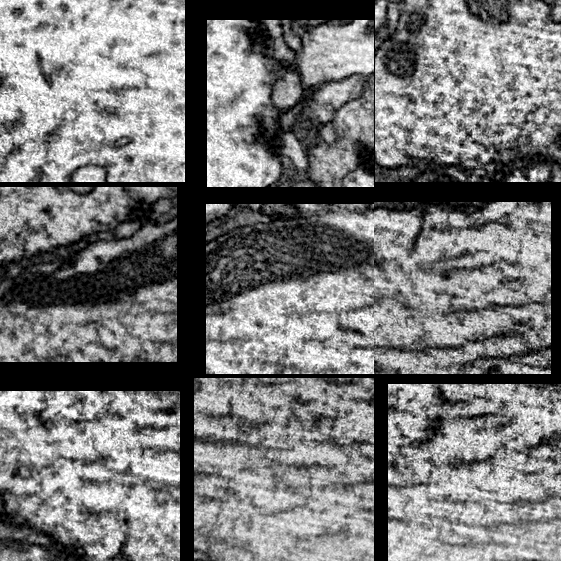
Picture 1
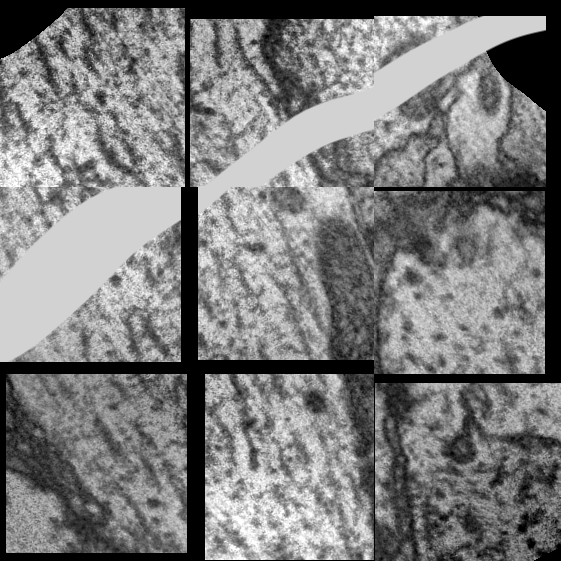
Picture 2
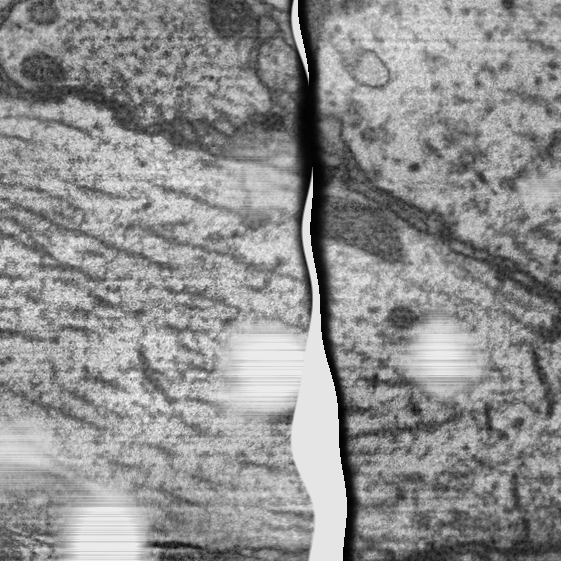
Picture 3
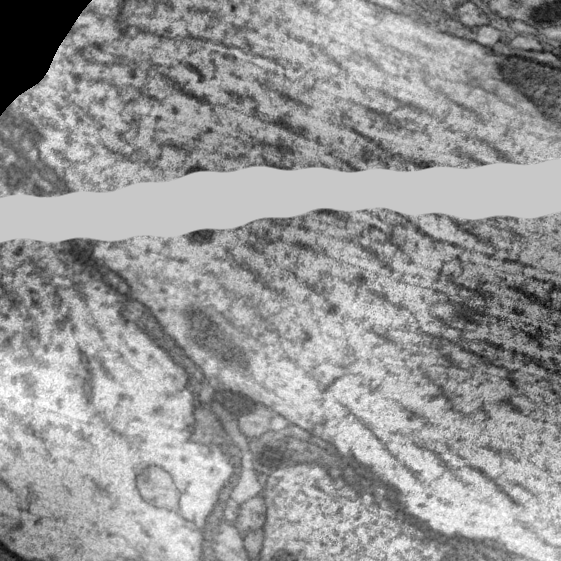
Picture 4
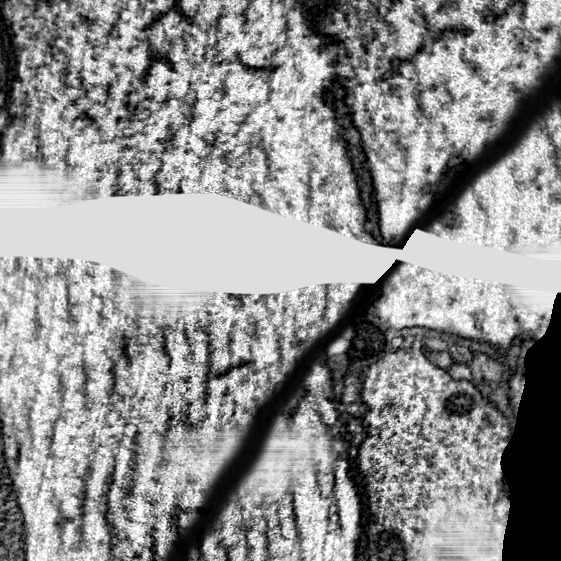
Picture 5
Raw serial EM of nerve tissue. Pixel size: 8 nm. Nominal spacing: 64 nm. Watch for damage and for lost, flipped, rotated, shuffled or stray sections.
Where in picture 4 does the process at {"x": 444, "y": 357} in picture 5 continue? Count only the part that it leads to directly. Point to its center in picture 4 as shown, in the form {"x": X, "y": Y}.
{"x": 252, "y": 543}

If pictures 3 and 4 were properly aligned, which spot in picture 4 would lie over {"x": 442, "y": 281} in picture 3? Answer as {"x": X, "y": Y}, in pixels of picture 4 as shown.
{"x": 150, "y": 255}

